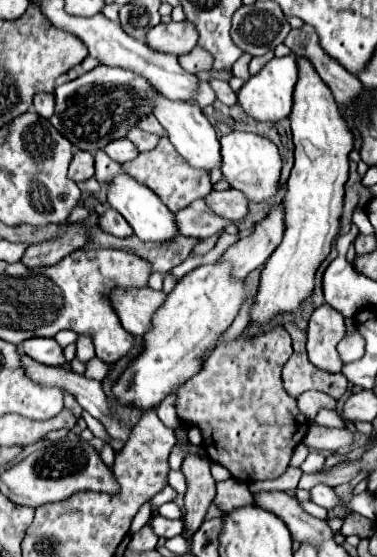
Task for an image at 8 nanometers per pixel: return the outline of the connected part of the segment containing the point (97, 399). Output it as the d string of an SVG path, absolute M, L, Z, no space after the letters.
M19 349L19 357L21 357L21 367L23 367L25 375L27 375L33 383L37 383L37 385L47 385L47 387L57 387L57 389L61 389L61 391L71 393L71 395L77 399L77 403L79 403L85 411L89 411L95 419L99 419L99 421L105 425L107 433L109 433L113 439L123 439L123 441L127 441L131 429L129 429L125 423L121 423L119 419L115 419L115 417L109 415L107 399L105 399L105 393L103 393L99 381L89 379L85 373L75 373L75 371L65 369L65 367L49 367L49 365L43 365L43 363L39 363L39 361L35 361L35 359L31 359L31 357L27 357L21 349Z

